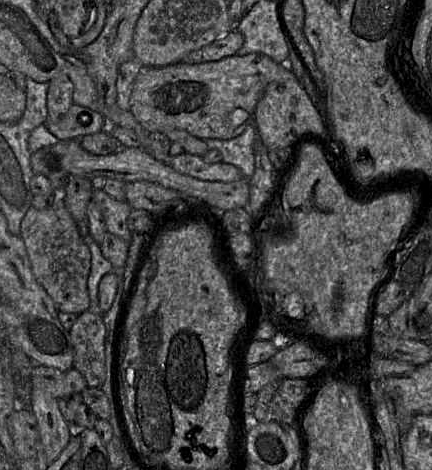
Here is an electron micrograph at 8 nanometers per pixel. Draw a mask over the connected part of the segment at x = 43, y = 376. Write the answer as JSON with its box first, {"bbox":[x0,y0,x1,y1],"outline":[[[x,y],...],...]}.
{"bbox":[31,365,88,397],"outline":[[[35,365],[31,372],[33,389],[42,389],[52,397],[81,393],[88,387],[84,376],[75,368],[61,371],[54,367]]]}

